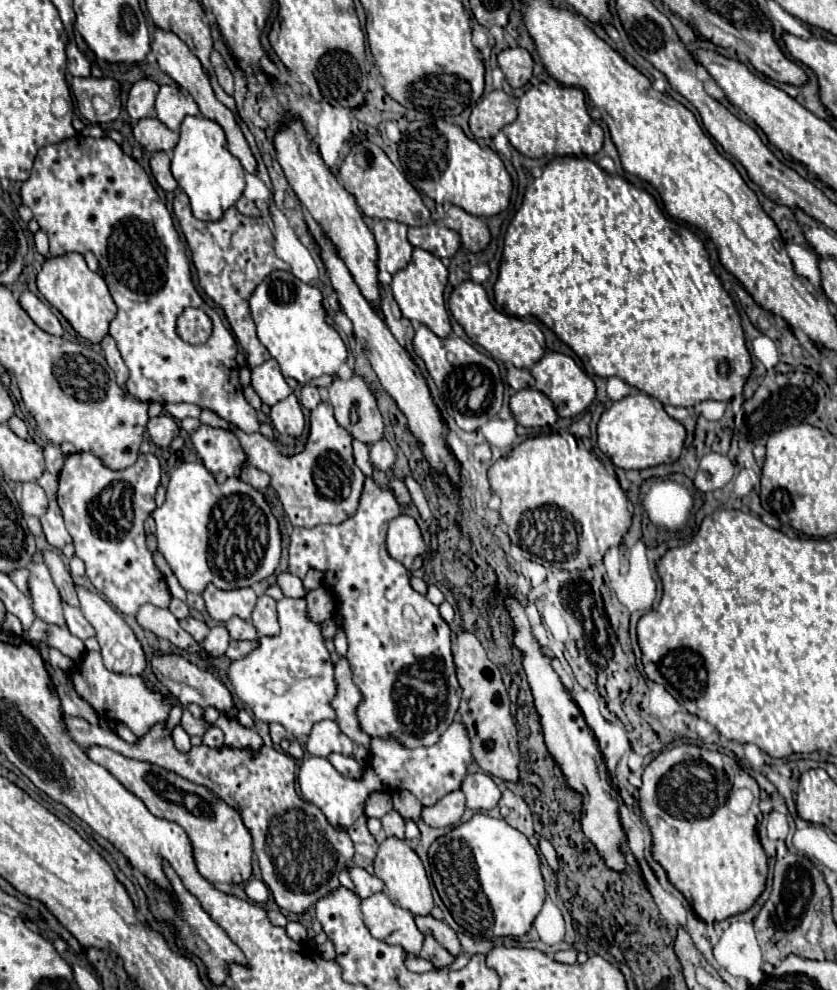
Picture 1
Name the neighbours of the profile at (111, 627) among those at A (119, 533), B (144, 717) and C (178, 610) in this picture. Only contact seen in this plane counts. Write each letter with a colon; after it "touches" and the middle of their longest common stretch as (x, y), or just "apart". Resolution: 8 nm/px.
A: touches (106, 599)
B: touches (116, 671)
C: apart

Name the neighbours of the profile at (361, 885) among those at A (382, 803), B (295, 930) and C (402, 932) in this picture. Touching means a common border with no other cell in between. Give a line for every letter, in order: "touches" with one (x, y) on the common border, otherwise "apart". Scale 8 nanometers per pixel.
A: apart
B: apart
C: touches (372, 894)

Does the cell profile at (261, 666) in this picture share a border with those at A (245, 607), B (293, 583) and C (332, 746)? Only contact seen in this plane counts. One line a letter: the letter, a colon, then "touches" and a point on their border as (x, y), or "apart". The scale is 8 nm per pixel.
A: apart
B: touches (294, 597)
C: touches (319, 721)

